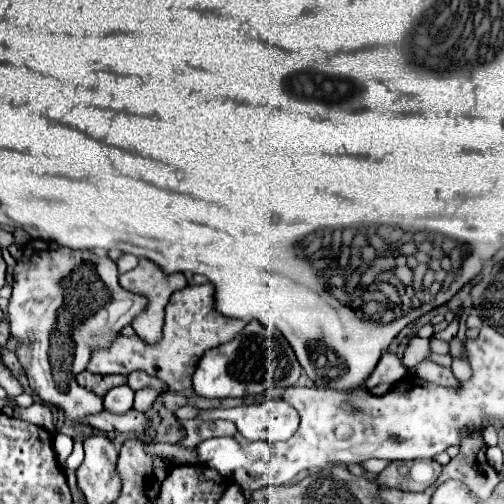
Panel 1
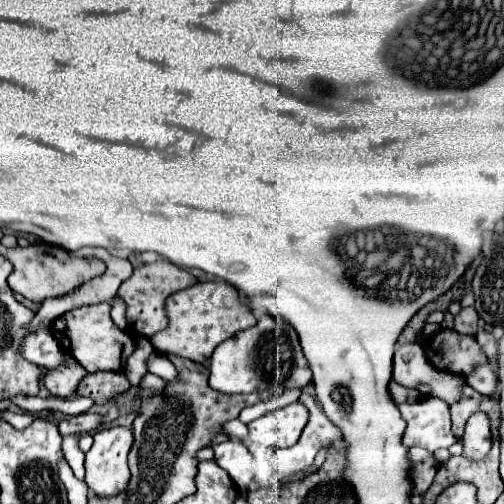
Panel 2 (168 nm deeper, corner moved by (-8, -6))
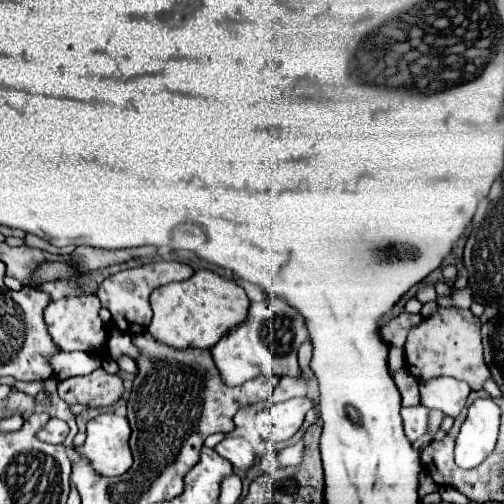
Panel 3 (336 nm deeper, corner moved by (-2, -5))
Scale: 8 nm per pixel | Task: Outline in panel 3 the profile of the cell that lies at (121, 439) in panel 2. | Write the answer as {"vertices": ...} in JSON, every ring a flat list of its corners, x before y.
{"vertices":[[102,413,88,421,88,437,76,453,90,463,90,467,102,477,118,477,132,465,132,453,128,447,130,425,126,417,114,413]]}

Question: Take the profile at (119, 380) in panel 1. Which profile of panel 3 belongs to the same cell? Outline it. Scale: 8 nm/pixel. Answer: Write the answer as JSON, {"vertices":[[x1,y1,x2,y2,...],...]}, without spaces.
{"vertices":[[100,367,90,375,60,381,58,393,68,405,80,403,88,407,108,407,120,399,124,385,118,375,110,375]]}

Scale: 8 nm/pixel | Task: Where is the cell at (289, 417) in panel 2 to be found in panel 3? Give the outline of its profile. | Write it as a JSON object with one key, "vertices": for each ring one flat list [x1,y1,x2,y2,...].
{"vertices":[[308,397,288,399,266,407,256,415,256,431,268,443,288,441,304,423,304,415,314,407,314,401]]}

